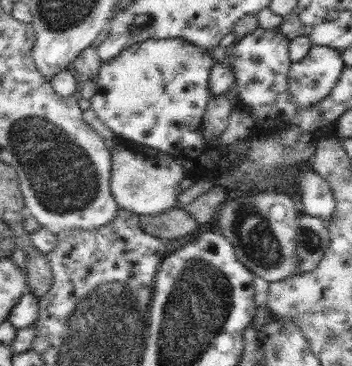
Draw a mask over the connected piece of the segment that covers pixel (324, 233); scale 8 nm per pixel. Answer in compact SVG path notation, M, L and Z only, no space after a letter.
M305 214L299 217L296 236L298 272L311 272L317 268L325 252L331 250L327 225L320 218Z

